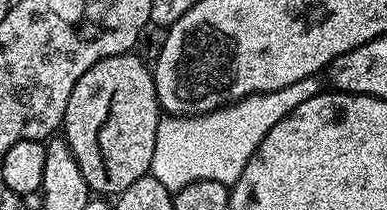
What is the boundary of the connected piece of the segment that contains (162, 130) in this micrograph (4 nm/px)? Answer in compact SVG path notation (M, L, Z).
M317 77L296 80L296 84L288 84L288 88L253 94L207 114L193 114L190 118L163 117L156 128L156 152L152 152L150 173L171 192L196 184L198 180L216 180L225 186L233 186L256 148L260 148L260 140L264 140L288 112L300 108L304 100L312 100L312 96L320 93L318 81Z

